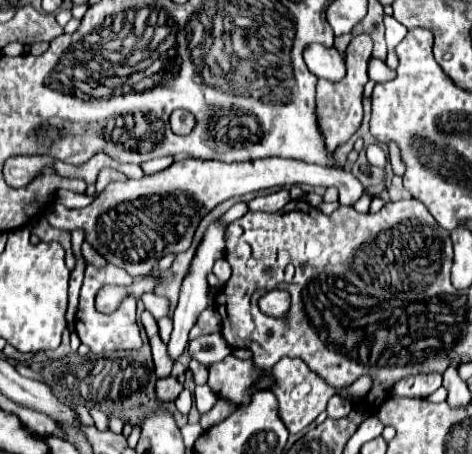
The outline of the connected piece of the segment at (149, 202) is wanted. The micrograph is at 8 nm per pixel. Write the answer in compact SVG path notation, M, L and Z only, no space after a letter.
M279 157L245 163L185 159L175 161L165 171L147 175L139 181L129 179L125 183L111 183L85 209L67 209L53 203L47 211L47 221L65 231L83 229L85 241L89 241L109 263L125 269L131 277L143 277L163 255L187 251L201 217L205 217L221 201L271 187L291 187L301 183L325 187L335 185L341 195L341 205L349 207L353 207L363 195L361 181L349 169L309 165Z

